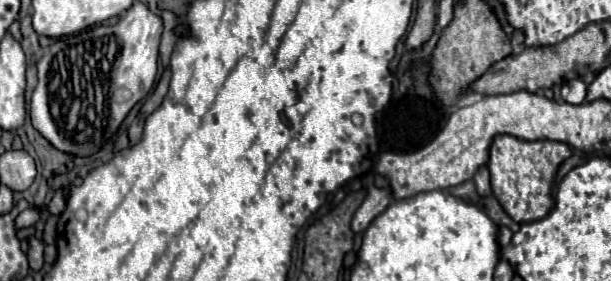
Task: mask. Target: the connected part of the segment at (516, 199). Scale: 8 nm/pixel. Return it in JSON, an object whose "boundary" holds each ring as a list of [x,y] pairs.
{"boundary":[[[497,136],[491,144],[489,172],[491,188],[503,210],[519,224],[535,222],[545,218],[553,208],[553,184],[559,172],[559,166],[573,156],[573,150],[563,142],[537,140],[527,142],[513,136]]]}

